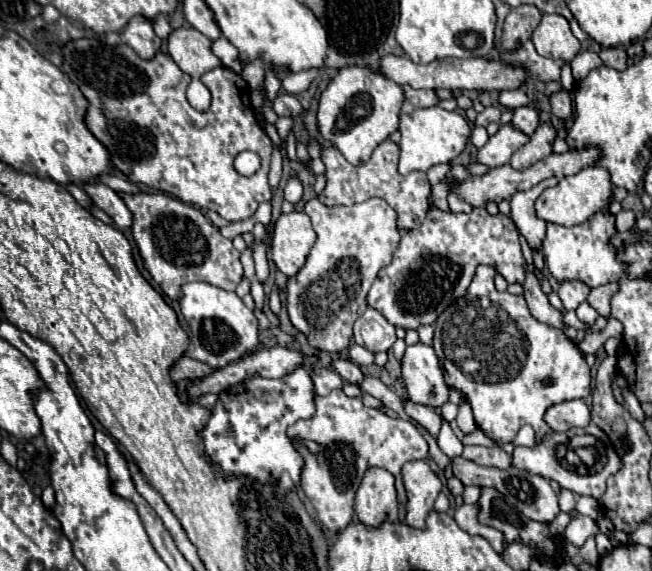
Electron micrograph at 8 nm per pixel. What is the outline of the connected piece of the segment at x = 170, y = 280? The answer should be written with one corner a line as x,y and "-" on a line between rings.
121,193
133,215
133,239
139,247
145,269
161,285
163,293
179,299
179,287
189,281
207,281
211,285
235,291
243,277
239,251
219,229
193,205
187,205
165,193

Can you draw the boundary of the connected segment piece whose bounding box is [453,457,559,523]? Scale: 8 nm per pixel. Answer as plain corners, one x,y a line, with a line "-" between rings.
463,457
453,459
453,475
463,485
483,485
483,487
495,487
507,501
507,505
519,509
525,517
535,519
539,523
551,523
555,515
559,513
559,501
553,487
547,483
547,479
541,479
539,475
531,475
529,471
521,471
517,467
509,469
495,469
495,467
481,467
473,461
465,461

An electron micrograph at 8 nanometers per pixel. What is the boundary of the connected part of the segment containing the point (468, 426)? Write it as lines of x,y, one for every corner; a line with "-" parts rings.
461,403
459,405
459,415
457,415
457,427
467,435
467,433
473,433
477,429
475,421
473,421
473,413
471,413
471,407
469,403

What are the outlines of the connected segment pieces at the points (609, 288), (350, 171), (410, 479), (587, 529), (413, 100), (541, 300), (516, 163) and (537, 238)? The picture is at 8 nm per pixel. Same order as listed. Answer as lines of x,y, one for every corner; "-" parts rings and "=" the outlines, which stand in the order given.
607,283
607,285
601,285
601,287
595,287
591,289
589,297
587,297
587,303
603,317
609,317
609,301
611,297
617,293
617,283
=
385,139
371,155
371,159
365,165
351,165
347,159
337,151
337,147
329,145
323,149
323,163
325,163
325,189
319,195
319,201
335,207
335,205
355,205
369,197
381,197
385,199
397,213
397,229
409,231
423,223
427,211
429,211
429,195
431,195
431,183
427,179
425,171
411,171
409,175
399,175
397,171
399,161
399,145
391,139
=
411,461
403,467
403,483
407,489
407,525
423,529
425,517
433,511
433,503
441,491
439,477
429,469
427,461
=
577,513
577,515
569,521
569,525
567,525
565,533
563,533
563,543
573,545
573,547
579,549
579,547
585,545
587,537
596,536
599,533
600,530
591,517
585,517
585,515
=
403,87
405,91
405,103
403,103
403,113
409,113
413,109
425,109
433,107
439,103
439,97
435,91
423,91
423,89
413,89
413,87
=
527,273
527,279
525,279
525,283
523,283
523,289
525,289
525,291
523,291
523,297
525,297
527,305
529,305
529,311
531,311
531,315
533,315
537,321
547,323
547,325
557,327
557,329
565,329
565,327
567,327
565,321
563,321
563,313
557,311
557,309
549,303
547,295
545,295
543,289
541,289
539,279
537,279
533,273
=
541,123
537,131
531,135
531,141
517,149
511,157
511,167
517,171
523,171
525,167
531,167
533,163
545,159
553,151
553,139
555,139
555,129
547,123
=
555,177
545,179
537,187
531,187
529,191
517,191
517,195
513,195
513,199
509,199
511,219
517,225
519,233
527,239
527,243
533,251
541,251
541,239
545,239
545,227
547,227
547,221
541,219
535,211
535,201
547,187
551,187
555,183
557,183

